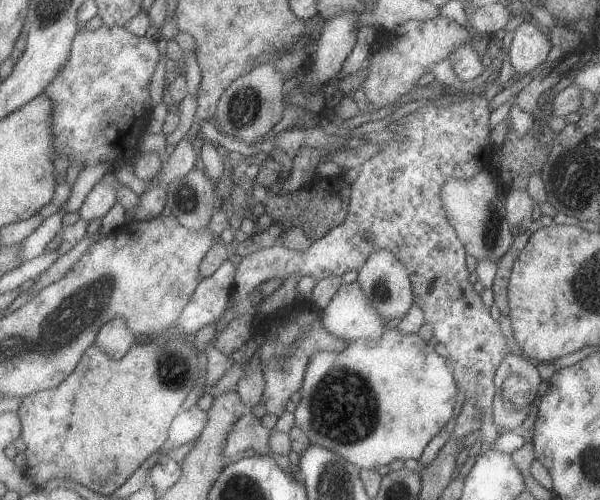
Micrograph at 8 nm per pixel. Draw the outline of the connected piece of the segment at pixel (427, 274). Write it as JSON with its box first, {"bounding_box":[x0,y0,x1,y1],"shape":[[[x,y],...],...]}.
{"bounding_box":[217,96,512,445],"shape":[[[474,96],[459,103],[452,103],[446,107],[436,103],[430,103],[420,107],[416,111],[405,115],[399,123],[391,128],[395,132],[395,138],[389,143],[381,145],[381,151],[371,160],[361,166],[361,173],[357,182],[353,184],[353,202],[346,223],[339,225],[330,235],[314,242],[305,252],[295,251],[276,244],[273,247],[255,251],[238,261],[237,279],[235,279],[235,293],[233,295],[233,307],[229,305],[227,313],[223,315],[217,325],[217,337],[235,319],[243,317],[253,309],[259,309],[265,301],[265,291],[261,289],[263,283],[273,279],[286,281],[291,275],[302,278],[315,277],[317,280],[325,280],[332,276],[341,276],[351,271],[361,271],[367,265],[369,259],[377,251],[391,251],[393,257],[399,259],[409,271],[414,304],[421,309],[425,323],[431,323],[433,335],[439,343],[447,347],[449,352],[446,359],[451,360],[454,380],[458,387],[459,398],[462,401],[470,401],[473,407],[481,413],[481,427],[473,438],[479,439],[482,445],[493,445],[501,434],[495,419],[493,418],[492,404],[495,396],[494,380],[497,367],[505,359],[507,353],[512,353],[507,346],[505,335],[502,333],[500,323],[490,315],[481,301],[481,296],[475,291],[474,285],[469,281],[469,269],[466,257],[468,256],[459,240],[457,233],[452,230],[445,212],[441,191],[449,179],[473,179],[479,171],[492,168],[497,147],[491,141],[491,129],[489,129],[489,117],[491,109],[489,101],[485,97]]]}

